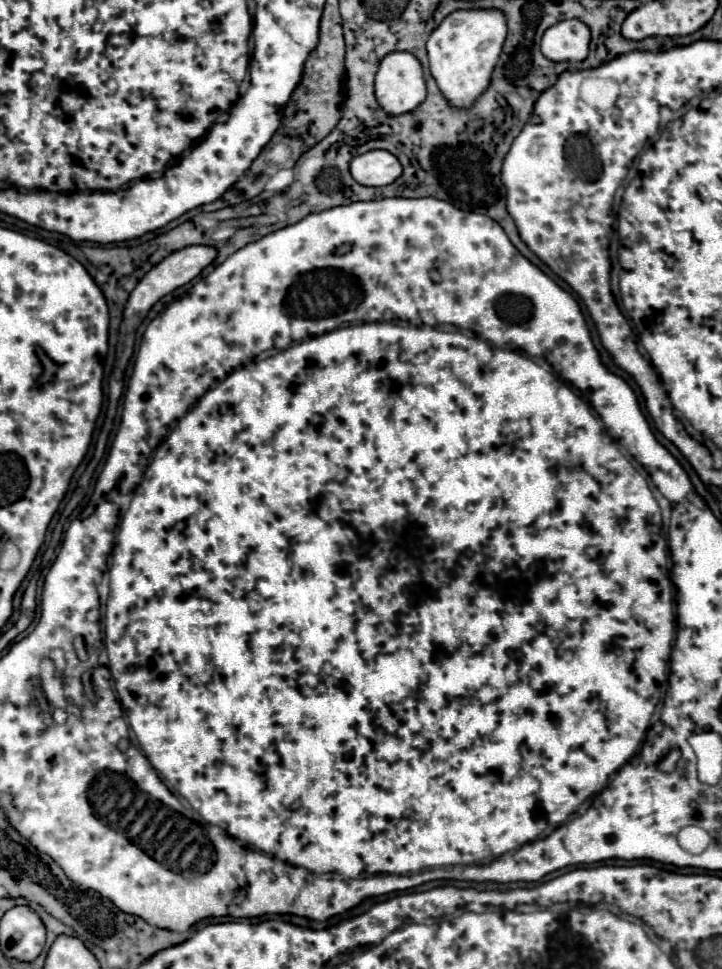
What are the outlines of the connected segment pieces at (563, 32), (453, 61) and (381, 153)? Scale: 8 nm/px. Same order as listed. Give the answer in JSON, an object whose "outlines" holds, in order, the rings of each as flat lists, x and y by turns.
{"outlines":[[[569,18,545,30,541,40,541,52,549,60,581,62,587,58,589,42,591,42,589,26,579,18]],[[463,8,451,12,429,36,427,54,431,74,439,90,457,108,469,108,489,86,491,72,499,60,507,36,507,16,499,8]],[[369,150,351,160,351,176,363,186,385,186,401,176,399,160,385,150]]]}

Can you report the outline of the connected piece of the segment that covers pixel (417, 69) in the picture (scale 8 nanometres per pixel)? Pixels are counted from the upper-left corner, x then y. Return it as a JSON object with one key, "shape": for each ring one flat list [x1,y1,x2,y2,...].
{"shape":[[389,52,375,78,375,96,389,114,405,114,425,100,423,66,411,52]]}

